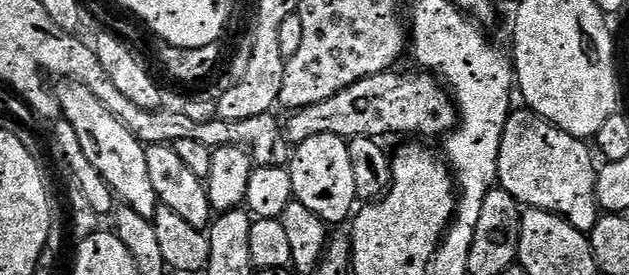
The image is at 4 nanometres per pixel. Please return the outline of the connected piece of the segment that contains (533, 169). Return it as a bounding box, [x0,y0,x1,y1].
[498,110,600,234]

